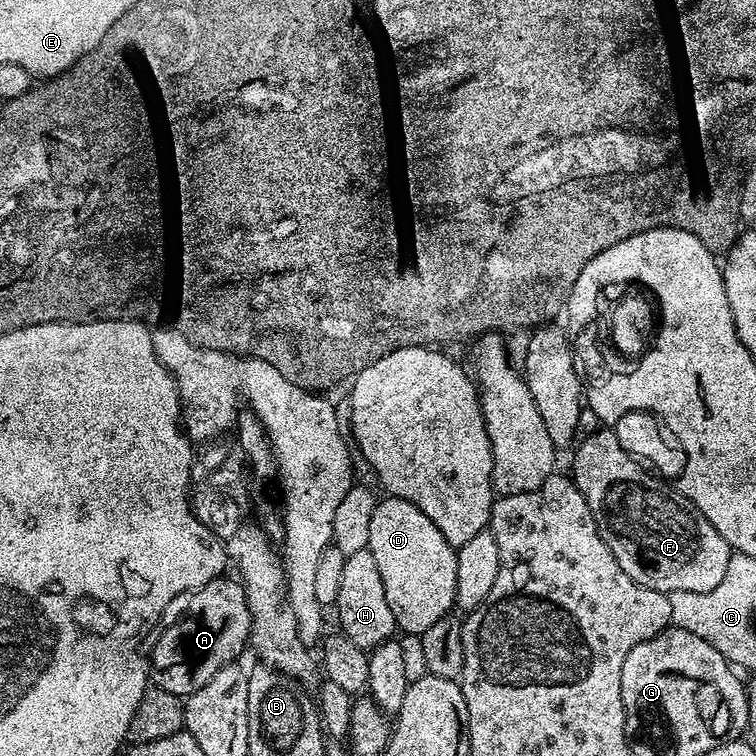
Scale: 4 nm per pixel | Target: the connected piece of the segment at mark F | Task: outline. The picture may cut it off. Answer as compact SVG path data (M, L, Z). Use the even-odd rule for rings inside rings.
M601 426L594 434L583 437L575 448L571 479L576 481L578 490L586 498L586 506L590 506L600 537L606 546L610 546L610 554L618 558L618 566L622 566L622 570L626 570L634 582L665 594L678 590L705 592L714 590L714 586L722 582L726 566L734 555L733 549L729 548L722 534L710 526L708 519L671 483L665 482L659 475L651 476L652 472L640 460L627 453L611 427Z

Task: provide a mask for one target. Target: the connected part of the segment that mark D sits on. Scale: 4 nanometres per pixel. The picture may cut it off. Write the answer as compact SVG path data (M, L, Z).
M385 495L377 499L376 509L370 518L370 538L367 550L374 554L374 562L378 566L378 574L382 577L382 590L386 590L386 602L390 602L390 610L396 619L397 629L404 634L419 634L430 630L438 618L449 615L456 602L458 586L458 562L456 548L446 538L442 538L442 530L418 510L410 502L397 496Z

